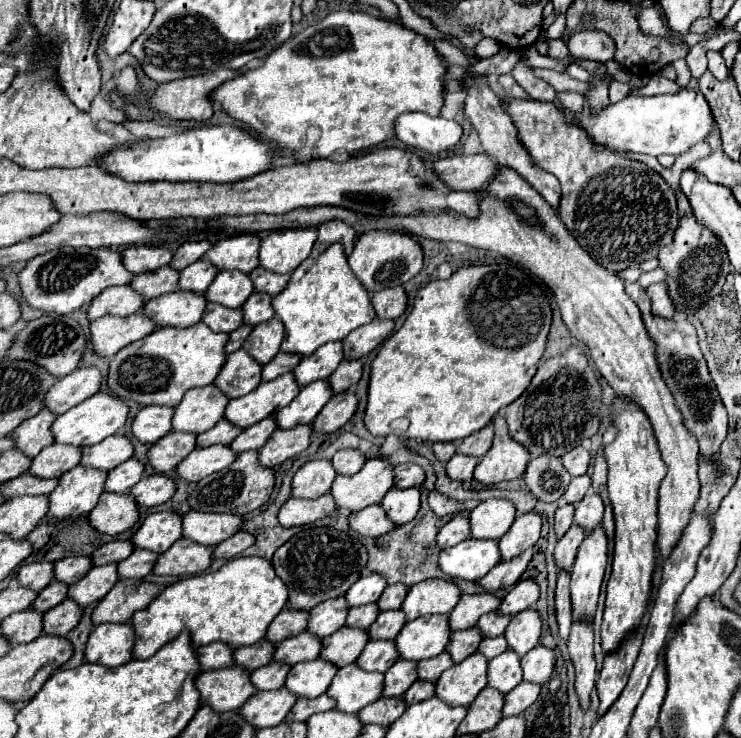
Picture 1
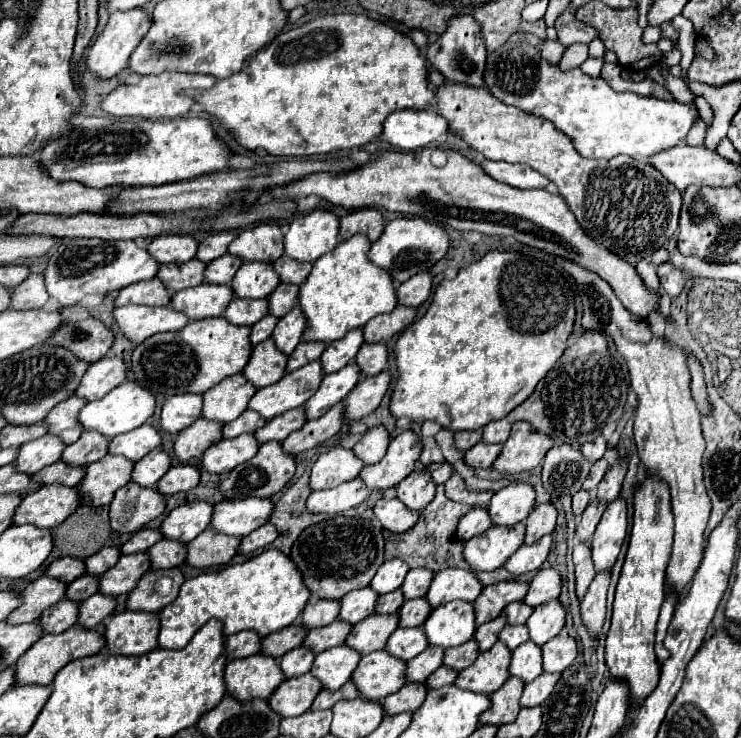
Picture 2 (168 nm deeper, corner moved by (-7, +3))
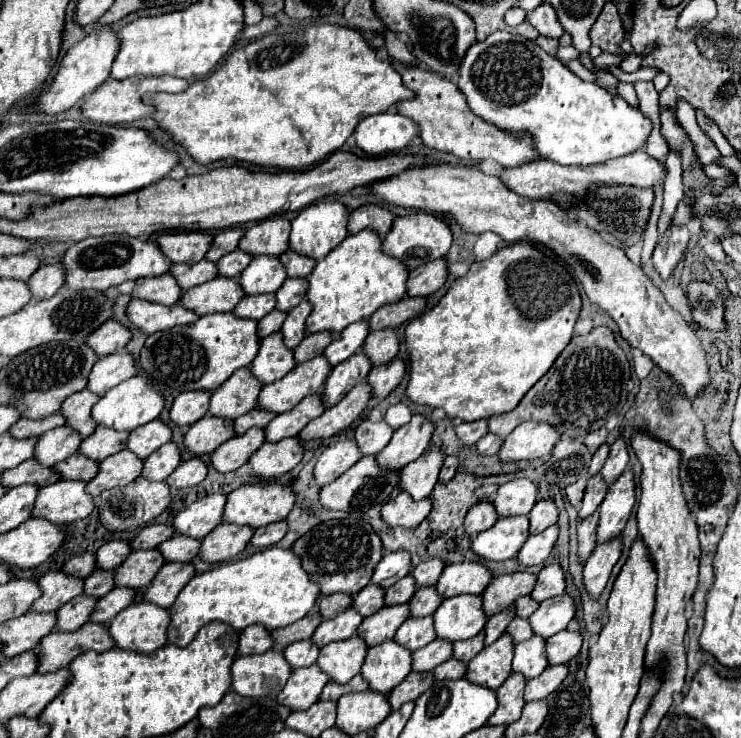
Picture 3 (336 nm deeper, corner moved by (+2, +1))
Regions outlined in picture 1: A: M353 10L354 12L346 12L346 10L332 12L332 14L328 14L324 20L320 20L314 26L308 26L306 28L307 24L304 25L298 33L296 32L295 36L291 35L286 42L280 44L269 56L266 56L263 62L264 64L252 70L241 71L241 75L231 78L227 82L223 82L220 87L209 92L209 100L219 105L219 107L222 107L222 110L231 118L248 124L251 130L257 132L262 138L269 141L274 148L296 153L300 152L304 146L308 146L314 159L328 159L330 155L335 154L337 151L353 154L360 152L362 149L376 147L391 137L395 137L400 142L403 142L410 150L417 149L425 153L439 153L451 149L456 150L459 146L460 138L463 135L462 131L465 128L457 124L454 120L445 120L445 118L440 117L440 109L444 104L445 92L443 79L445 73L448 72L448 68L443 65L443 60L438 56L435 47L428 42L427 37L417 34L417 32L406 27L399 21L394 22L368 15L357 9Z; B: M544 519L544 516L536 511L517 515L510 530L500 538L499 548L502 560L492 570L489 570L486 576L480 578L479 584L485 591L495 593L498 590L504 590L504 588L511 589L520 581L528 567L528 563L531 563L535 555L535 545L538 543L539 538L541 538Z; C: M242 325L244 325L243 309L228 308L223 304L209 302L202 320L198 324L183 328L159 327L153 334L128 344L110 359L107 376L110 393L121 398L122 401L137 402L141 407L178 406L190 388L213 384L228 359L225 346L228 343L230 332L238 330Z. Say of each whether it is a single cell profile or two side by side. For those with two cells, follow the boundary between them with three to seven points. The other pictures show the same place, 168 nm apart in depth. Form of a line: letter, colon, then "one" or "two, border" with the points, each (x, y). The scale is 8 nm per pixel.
A: two, border (439, 115), (428, 115), (423, 111), (406, 111), (401, 113), (392, 123), (393, 136)
B: two, border (534, 547), (527, 547), (510, 559), (502, 560)
C: two, border (201, 321), (214, 331), (224, 331), (229, 334)

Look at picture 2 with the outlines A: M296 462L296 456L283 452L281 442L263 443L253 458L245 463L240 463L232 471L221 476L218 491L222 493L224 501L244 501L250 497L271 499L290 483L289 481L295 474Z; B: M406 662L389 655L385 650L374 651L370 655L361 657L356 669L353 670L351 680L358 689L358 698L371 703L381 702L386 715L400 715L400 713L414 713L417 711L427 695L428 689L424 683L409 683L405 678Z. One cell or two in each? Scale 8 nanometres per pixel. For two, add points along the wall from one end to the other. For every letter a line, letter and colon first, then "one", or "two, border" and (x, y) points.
A: one
B: two, border (405, 681), (397, 690), (386, 696), (381, 702)

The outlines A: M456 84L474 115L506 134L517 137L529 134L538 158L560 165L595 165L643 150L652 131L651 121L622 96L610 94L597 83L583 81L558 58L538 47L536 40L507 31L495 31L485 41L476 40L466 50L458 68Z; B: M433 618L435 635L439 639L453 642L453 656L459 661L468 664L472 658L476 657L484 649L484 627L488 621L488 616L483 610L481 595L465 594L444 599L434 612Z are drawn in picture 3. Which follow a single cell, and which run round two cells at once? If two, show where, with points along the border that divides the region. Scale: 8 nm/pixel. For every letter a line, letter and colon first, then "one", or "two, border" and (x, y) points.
A: one
B: two, border (483, 630), (480, 630), (473, 636), (453, 642)

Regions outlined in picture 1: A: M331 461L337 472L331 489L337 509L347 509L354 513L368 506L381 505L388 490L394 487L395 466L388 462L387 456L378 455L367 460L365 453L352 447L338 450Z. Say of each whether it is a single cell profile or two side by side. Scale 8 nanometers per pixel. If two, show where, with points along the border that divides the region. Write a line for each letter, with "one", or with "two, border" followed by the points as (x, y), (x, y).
A: two, border (367, 460), (359, 470), (351, 474), (337, 475)

